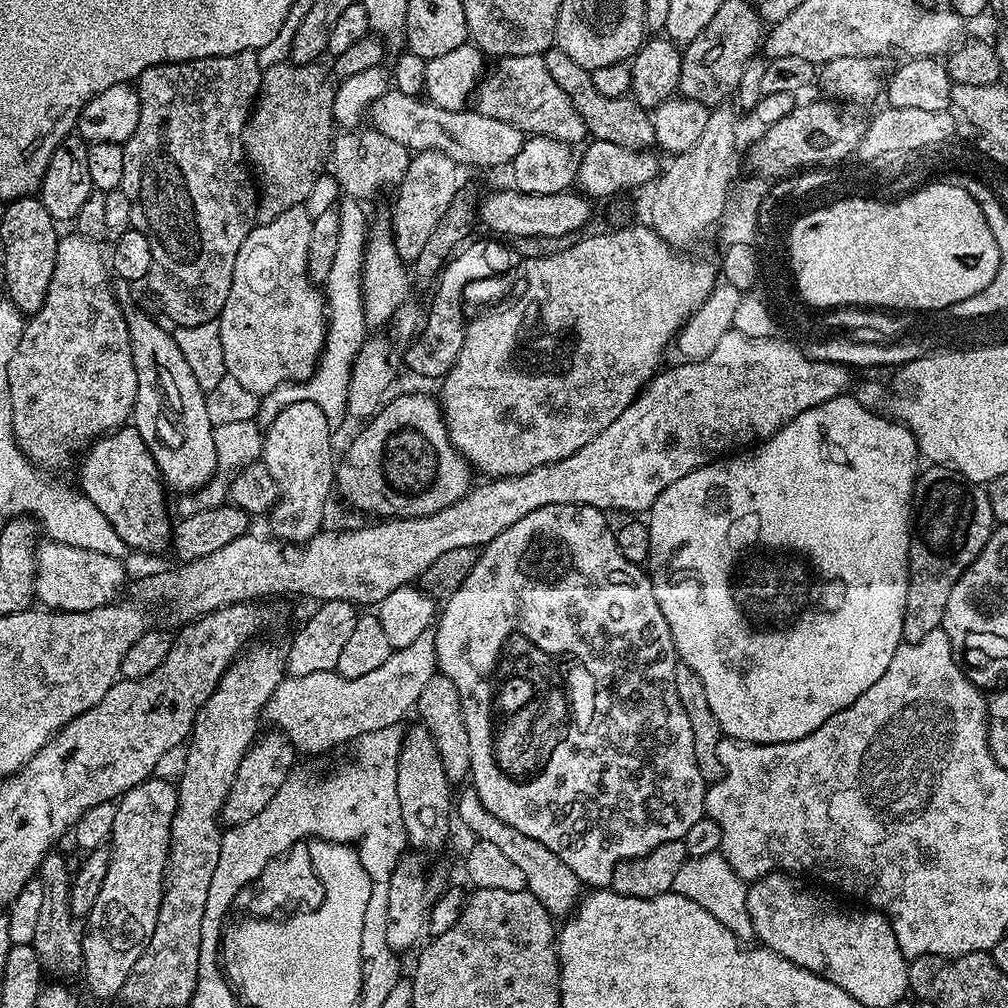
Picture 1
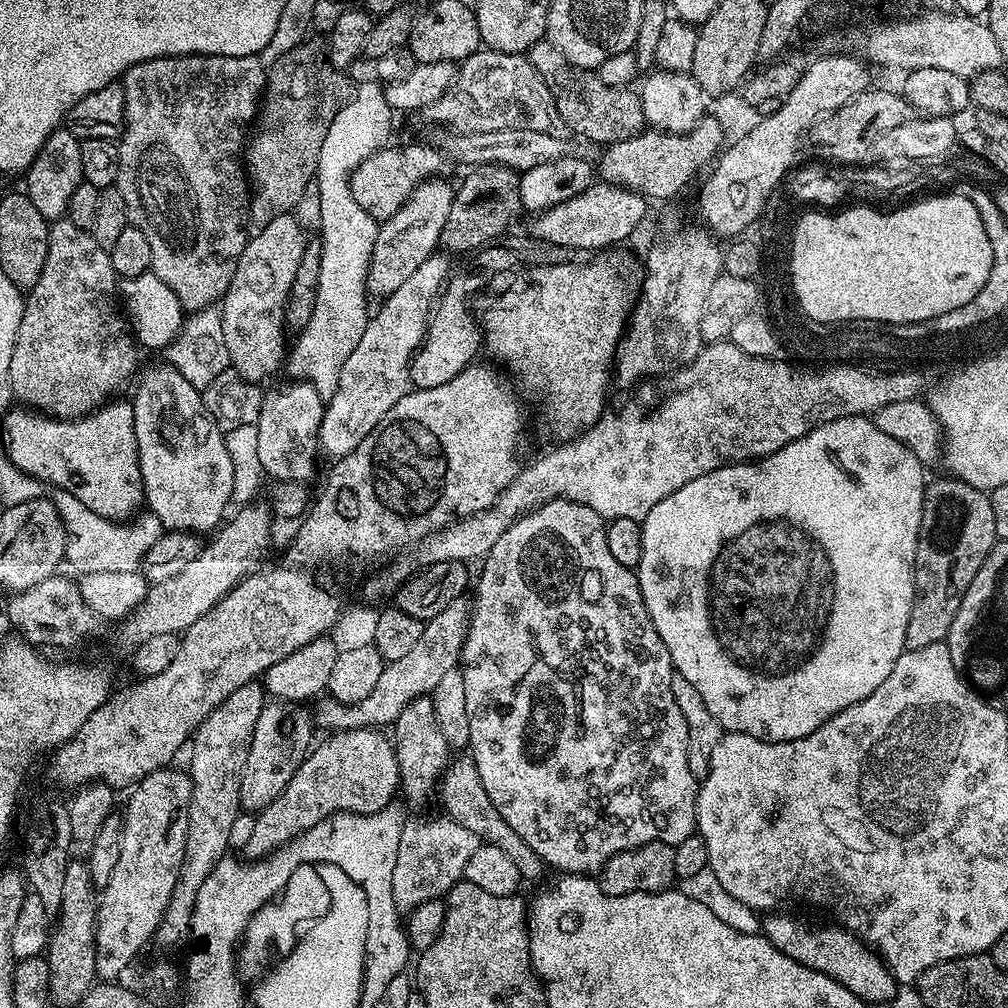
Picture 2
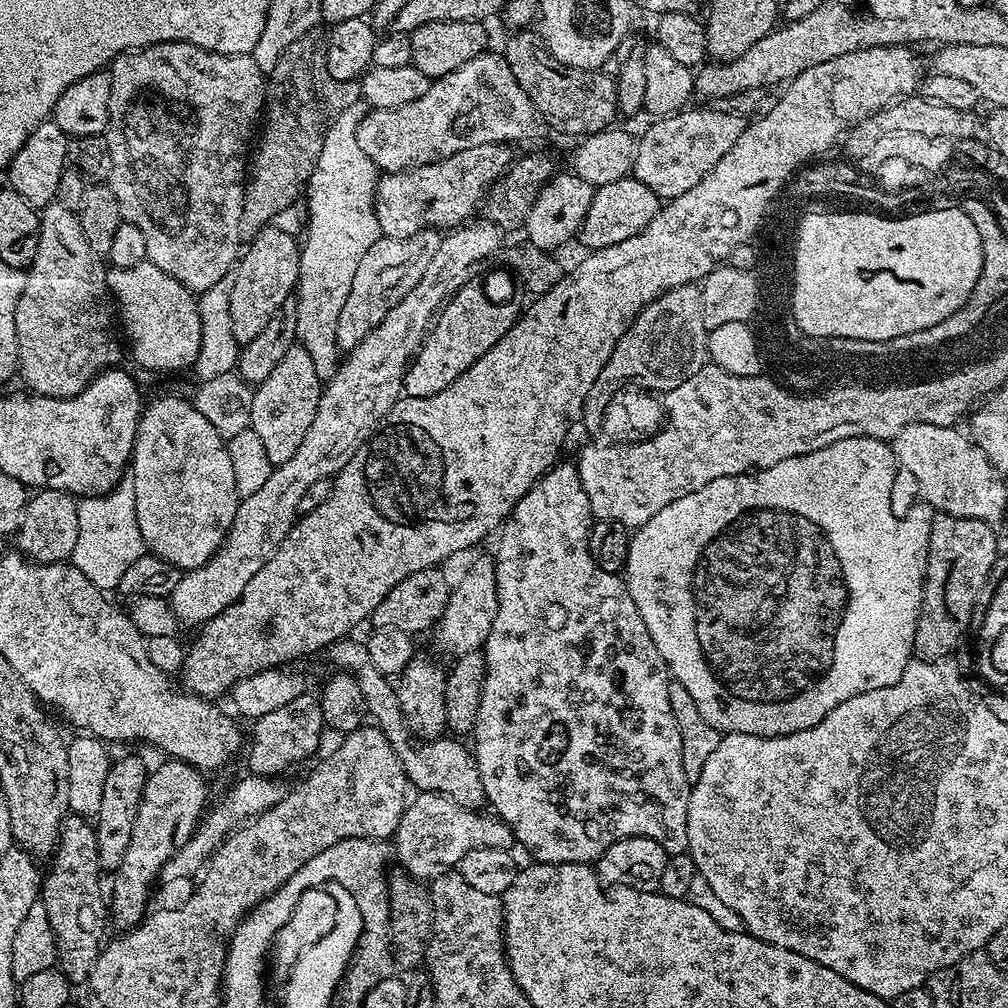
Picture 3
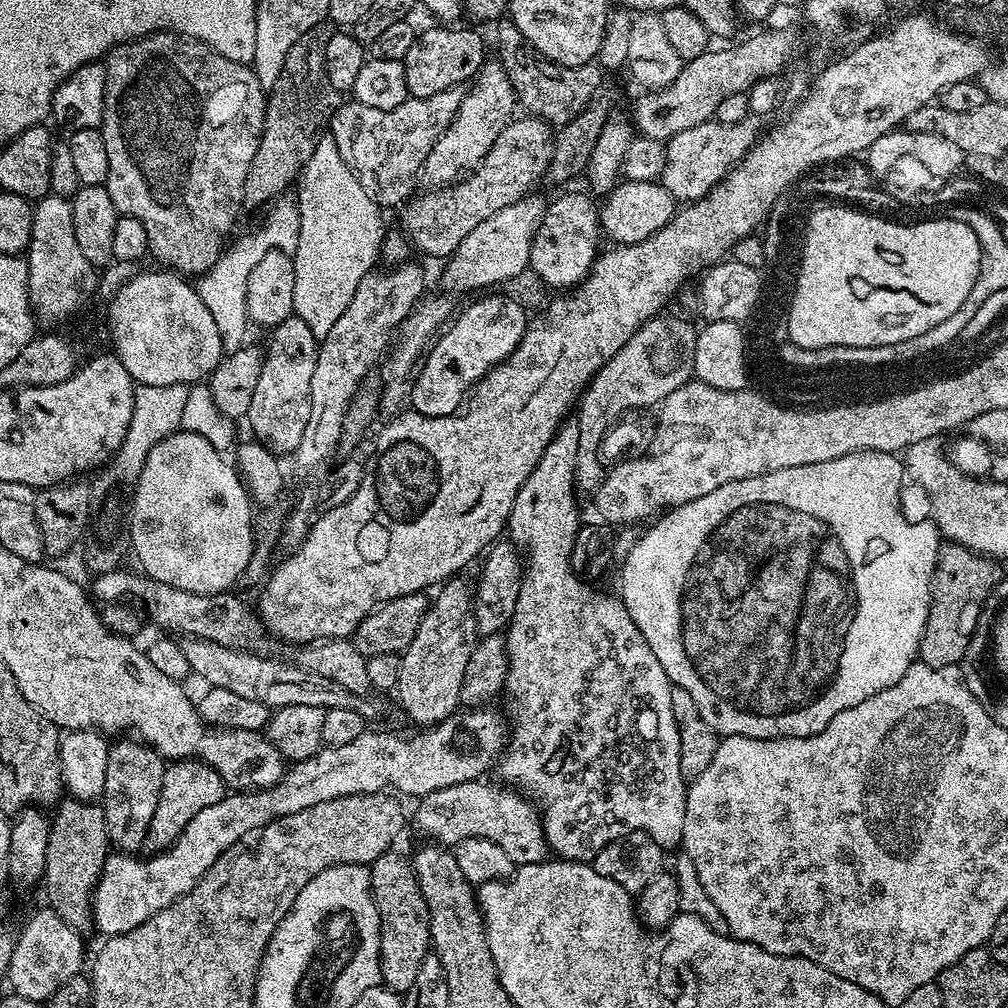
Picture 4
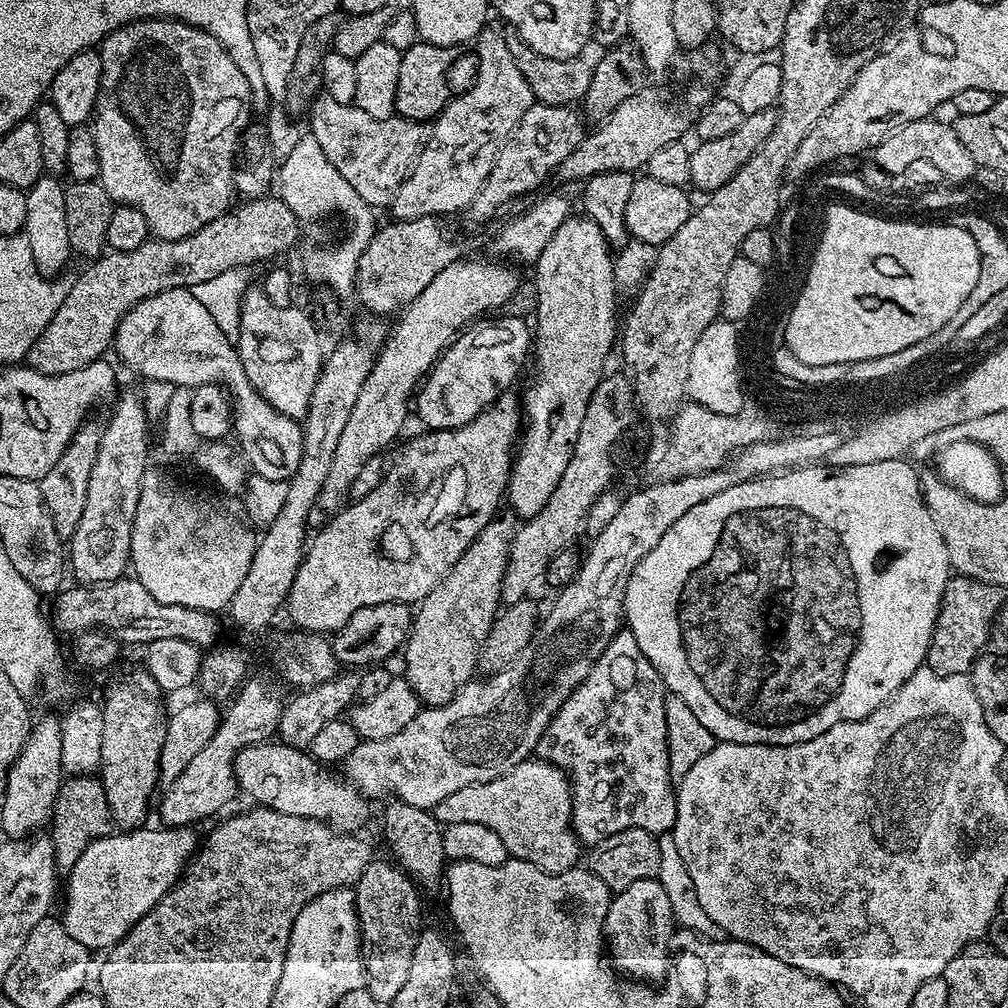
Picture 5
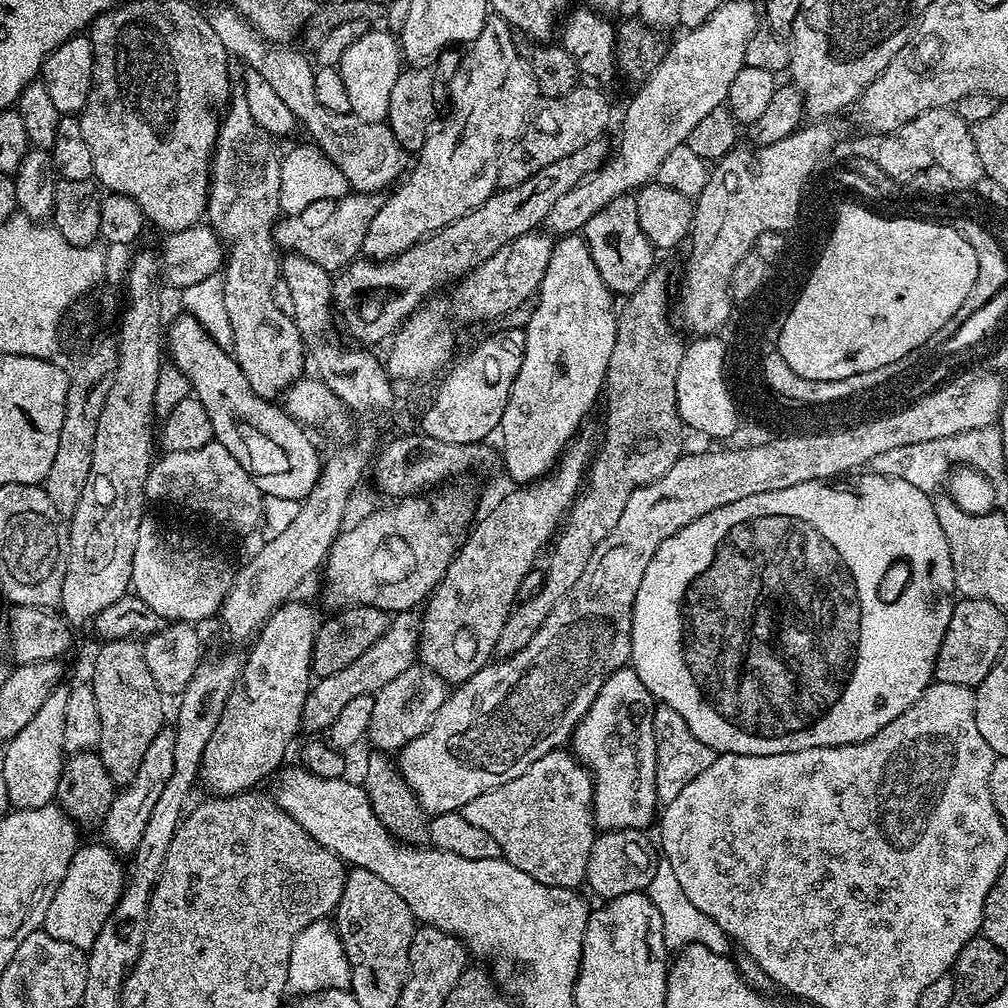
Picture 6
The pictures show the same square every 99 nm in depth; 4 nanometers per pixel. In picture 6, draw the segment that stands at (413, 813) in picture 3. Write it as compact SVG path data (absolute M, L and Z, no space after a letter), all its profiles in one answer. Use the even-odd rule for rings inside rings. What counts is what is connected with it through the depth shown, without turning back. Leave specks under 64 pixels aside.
M557 750L538 758L538 762L518 774L518 778L510 778L510 782L502 782L502 786L494 786L494 790L486 790L486 794L478 794L478 798L466 802L462 814L466 822L478 826L478 830L486 830L486 834L498 842L501 857L518 866L518 870L526 870L530 878L538 878L538 882L546 886L579 889L585 883L590 850L598 835L596 817L592 814L593 798L591 772L571 751Z

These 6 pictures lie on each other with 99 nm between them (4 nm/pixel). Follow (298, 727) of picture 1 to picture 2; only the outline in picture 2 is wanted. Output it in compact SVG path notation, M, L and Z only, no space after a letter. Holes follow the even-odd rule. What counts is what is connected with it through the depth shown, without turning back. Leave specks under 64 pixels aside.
M467 595L454 598L454 602L450 602L450 606L442 610L442 614L426 621L422 638L418 638L417 644L410 650L410 654L406 654L406 658L385 663L378 678L378 686L374 686L371 694L357 704L343 704L331 698L321 699L316 712L314 708L315 723L332 732L345 732L348 728L384 726L380 724L395 725L398 714L406 710L408 703L419 696L431 694L434 686L438 686L439 680L458 667L471 614L472 606Z

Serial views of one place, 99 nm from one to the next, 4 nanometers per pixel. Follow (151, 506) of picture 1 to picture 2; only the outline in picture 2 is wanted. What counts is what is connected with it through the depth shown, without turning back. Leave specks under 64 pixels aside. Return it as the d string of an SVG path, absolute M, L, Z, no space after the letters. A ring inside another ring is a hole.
M113 399L96 411L75 418L45 416L16 406L2 417L2 424L2 447L7 450L10 462L33 480L74 494L82 506L107 520L128 522L141 511L144 483L134 434L134 410L127 399Z

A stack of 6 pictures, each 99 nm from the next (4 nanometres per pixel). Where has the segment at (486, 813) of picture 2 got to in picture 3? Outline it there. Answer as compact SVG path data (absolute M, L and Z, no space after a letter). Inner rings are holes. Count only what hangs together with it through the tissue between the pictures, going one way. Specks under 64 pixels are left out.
M345 638L331 644L326 649L326 657L328 656L329 662L333 664L333 669L348 673L358 682L368 707L368 716L376 719L373 720L375 727L380 728L382 734L386 734L386 742L394 746L394 754L398 754L402 762L404 772L408 775L409 785L420 792L438 792L453 800L458 806L469 810L483 809L486 801L482 774L478 774L478 762L473 749L467 743L464 745L460 741L463 739L460 738L437 738L419 742L417 737L408 731L408 724L404 721L393 681L382 675L374 666L374 662L370 662L367 643L360 641L359 644L352 639Z

